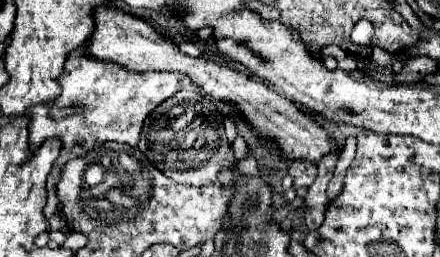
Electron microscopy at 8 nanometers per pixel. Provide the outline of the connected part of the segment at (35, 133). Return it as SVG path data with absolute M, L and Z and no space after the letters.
M88 43L80 45L78 49L74 49L68 55L68 61L64 65L64 75L58 77L58 83L62 85L62 93L56 97L58 107L64 105L74 105L74 103L82 103L84 111L70 115L62 121L54 121L50 117L50 109L52 105L36 105L32 107L32 115L30 115L30 143L34 147L38 147L44 139L50 137L58 137L62 139L62 153L60 159L56 159L56 165L52 169L52 175L48 177L48 205L46 205L46 213L54 213L58 211L58 199L54 193L54 177L58 179L62 165L72 159L72 157L80 157L86 151L90 151L96 145L102 145L104 141L118 141L118 143L128 143L128 145L136 145L140 139L140 131L142 125L146 121L146 117L168 97L172 97L174 93L182 91L184 87L192 85L192 79L184 73L154 73L154 71L144 71L144 73L136 73L132 69L126 69L118 63L112 61L100 61L92 55L88 55L86 51Z

